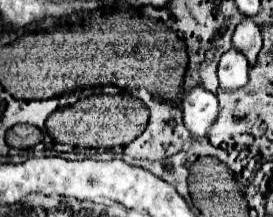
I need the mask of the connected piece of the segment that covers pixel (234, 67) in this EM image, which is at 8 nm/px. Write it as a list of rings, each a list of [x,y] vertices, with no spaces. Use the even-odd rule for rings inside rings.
[[[230,49],[218,63],[218,79],[222,89],[238,89],[248,83],[248,59],[238,51]]]

